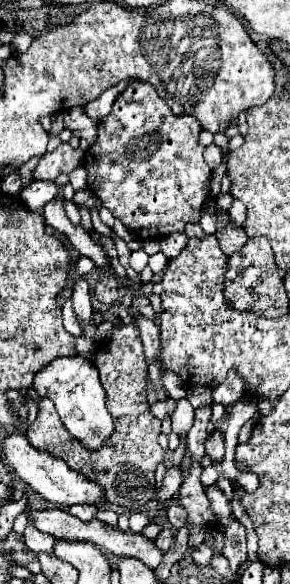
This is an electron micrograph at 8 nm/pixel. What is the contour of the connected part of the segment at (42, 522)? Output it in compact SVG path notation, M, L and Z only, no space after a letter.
M28 508L28 522L34 522L34 526L38 526L38 530L52 534L54 538L60 540L68 540L68 542L92 542L98 548L102 548L104 552L112 552L116 556L134 556L138 560L142 560L146 566L156 568L162 560L162 552L156 548L156 544L148 538L144 538L142 534L132 534L132 532L120 532L120 528L112 528L100 520L92 520L92 522L82 522L74 516L70 516L66 510L32 510Z

